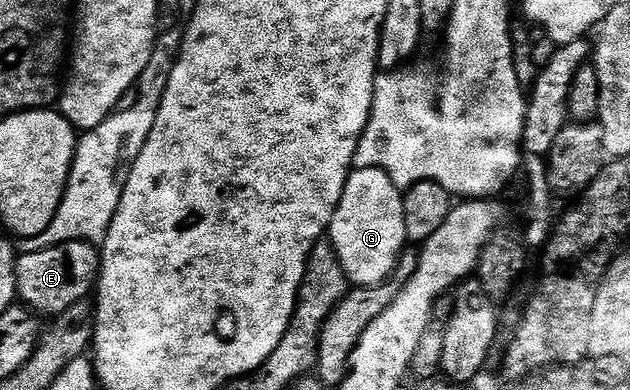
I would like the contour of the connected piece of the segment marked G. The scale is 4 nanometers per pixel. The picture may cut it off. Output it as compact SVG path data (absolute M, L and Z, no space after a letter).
M376 166L352 169L331 221L329 241L352 287L379 286L392 277L408 240L403 194L400 187L392 184L387 173Z

